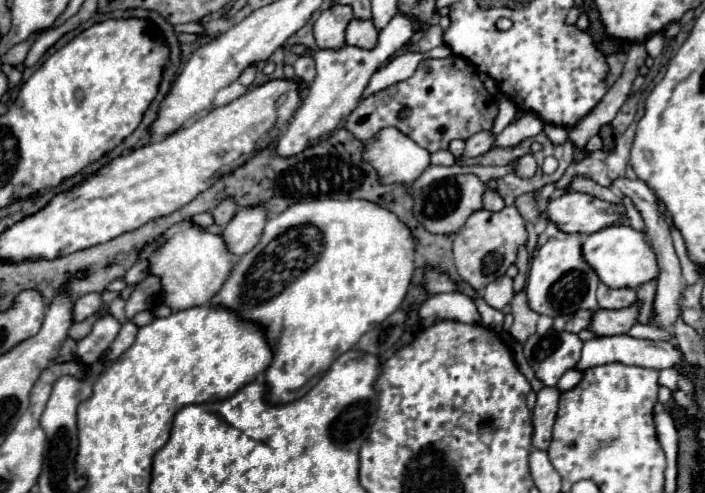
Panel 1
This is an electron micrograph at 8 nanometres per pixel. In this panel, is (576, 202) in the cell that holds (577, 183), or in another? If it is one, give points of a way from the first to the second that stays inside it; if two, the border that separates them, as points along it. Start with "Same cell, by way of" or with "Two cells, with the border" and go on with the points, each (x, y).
Two cells, with the border (573, 190), (622, 205)

